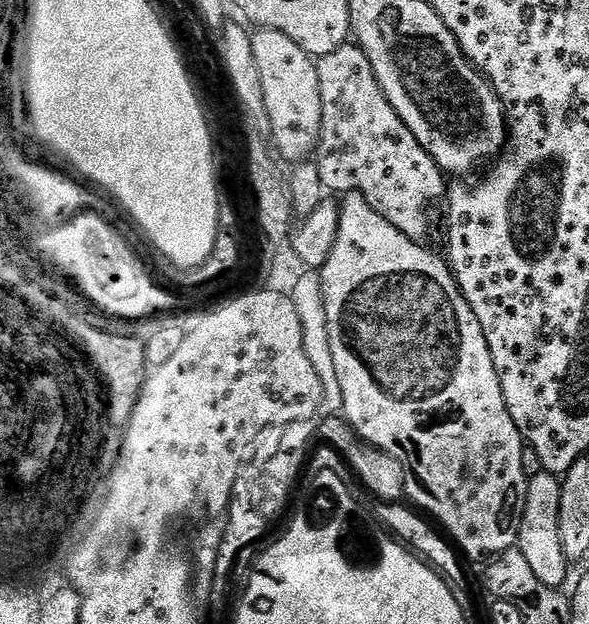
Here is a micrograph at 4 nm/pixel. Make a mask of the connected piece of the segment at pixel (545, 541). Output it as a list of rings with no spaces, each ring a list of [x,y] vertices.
[[[540,470],[537,473],[528,482],[518,546],[541,582],[546,582],[546,586],[551,588],[563,589],[568,580],[570,561],[566,558],[566,550],[562,550],[562,533],[558,527],[558,512],[562,510],[562,480],[551,472]]]

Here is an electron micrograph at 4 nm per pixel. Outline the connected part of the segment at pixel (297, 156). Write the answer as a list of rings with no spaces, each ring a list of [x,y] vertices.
[[[260,28],[251,33],[254,58],[258,58],[258,70],[262,78],[262,94],[267,127],[275,151],[285,161],[304,162],[320,147],[322,130],[322,90],[318,80],[316,60],[294,42],[273,28]]]

